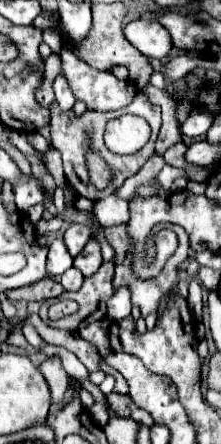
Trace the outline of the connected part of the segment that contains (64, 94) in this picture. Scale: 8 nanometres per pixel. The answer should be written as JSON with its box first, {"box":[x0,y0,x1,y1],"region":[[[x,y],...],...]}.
{"box":[53,74,75,112],"region":[[[59,74],[53,82],[53,90],[55,90],[55,102],[59,104],[61,112],[69,112],[75,104],[75,96],[71,92],[71,88],[67,86],[67,80],[63,80],[63,74]]]}

